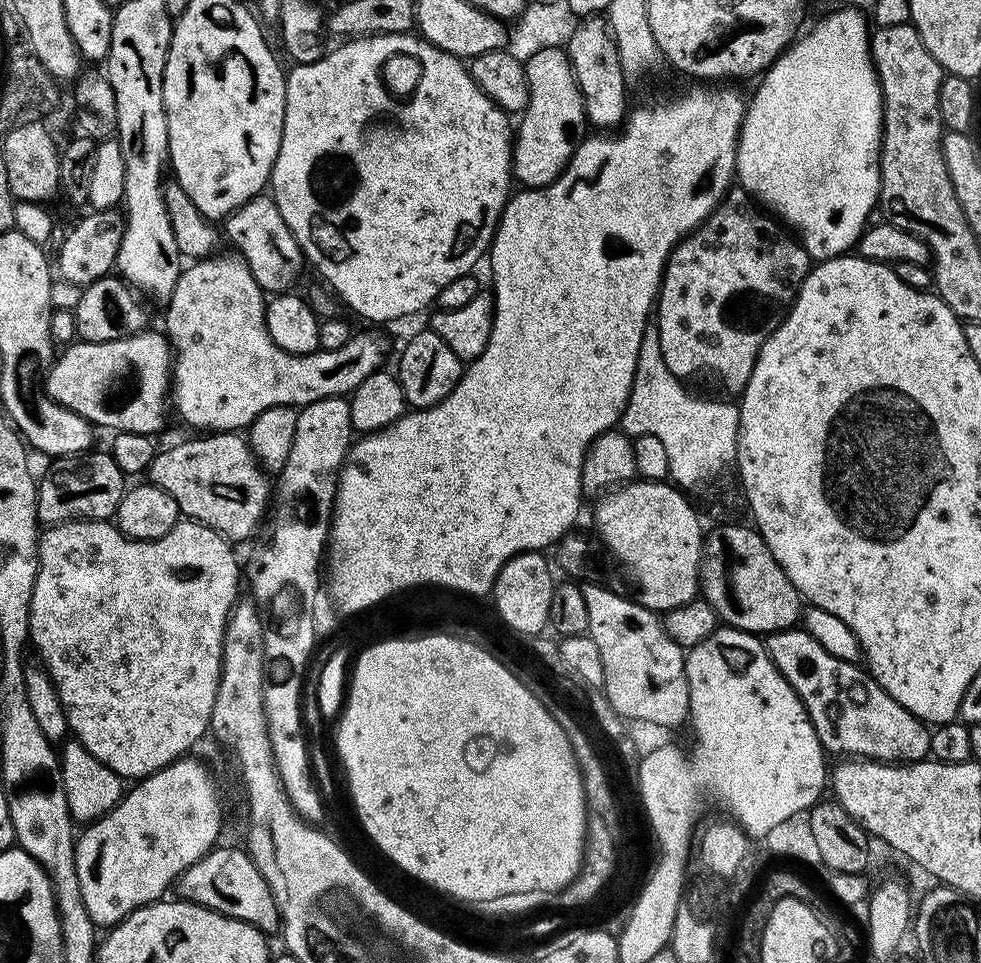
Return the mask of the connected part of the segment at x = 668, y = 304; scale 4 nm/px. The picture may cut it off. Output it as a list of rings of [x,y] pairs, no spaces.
[[[733,187],[728,195],[720,201],[719,206],[701,222],[700,226],[676,245],[676,249],[670,254],[668,264],[664,267],[664,277],[660,279],[660,294],[656,297],[654,305],[654,323],[658,330],[662,358],[670,370],[670,374],[674,374],[681,382],[684,382],[687,381],[687,376],[696,376],[699,372],[713,372],[720,379],[720,384],[726,391],[736,392],[735,394],[743,393],[744,388],[750,382],[750,374],[754,370],[754,362],[758,358],[760,347],[766,342],[766,338],[772,333],[773,328],[780,323],[782,313],[795,300],[797,286],[808,277],[809,271],[810,257],[808,251],[800,245],[799,239],[785,231],[771,215],[761,211],[743,188]]]

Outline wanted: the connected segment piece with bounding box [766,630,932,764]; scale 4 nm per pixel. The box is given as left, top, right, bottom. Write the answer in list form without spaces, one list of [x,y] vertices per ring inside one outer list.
[[[803,630],[773,632],[767,637],[766,647],[774,666],[788,679],[789,686],[796,691],[820,744],[829,753],[844,752],[845,757],[874,760],[881,764],[910,764],[925,759],[932,737],[929,725],[906,710],[860,664],[851,664],[842,658],[834,658],[818,641]]]

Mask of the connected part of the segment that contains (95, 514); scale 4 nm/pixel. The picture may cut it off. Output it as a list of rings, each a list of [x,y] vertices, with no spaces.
[[[96,451],[58,456],[49,463],[52,465],[44,477],[39,477],[36,489],[36,518],[41,525],[66,524],[70,520],[111,521],[115,517],[126,491],[126,477],[111,451]]]

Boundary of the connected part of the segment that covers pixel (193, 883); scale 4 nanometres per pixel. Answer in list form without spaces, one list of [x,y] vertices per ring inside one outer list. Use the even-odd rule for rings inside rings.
[[[243,847],[212,848],[181,873],[179,886],[179,895],[190,904],[201,904],[203,908],[209,908],[223,916],[238,918],[265,934],[280,932],[280,915],[274,902],[274,894],[266,878],[262,878],[258,866]]]

